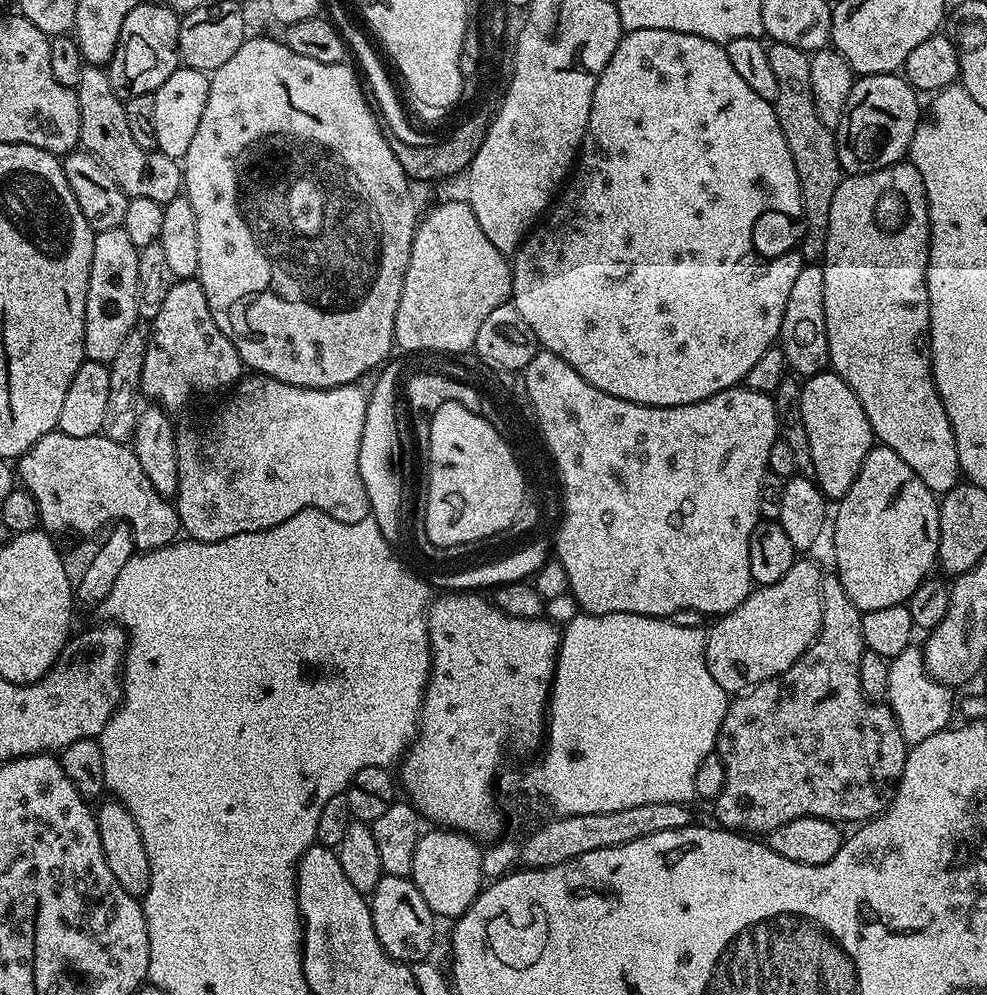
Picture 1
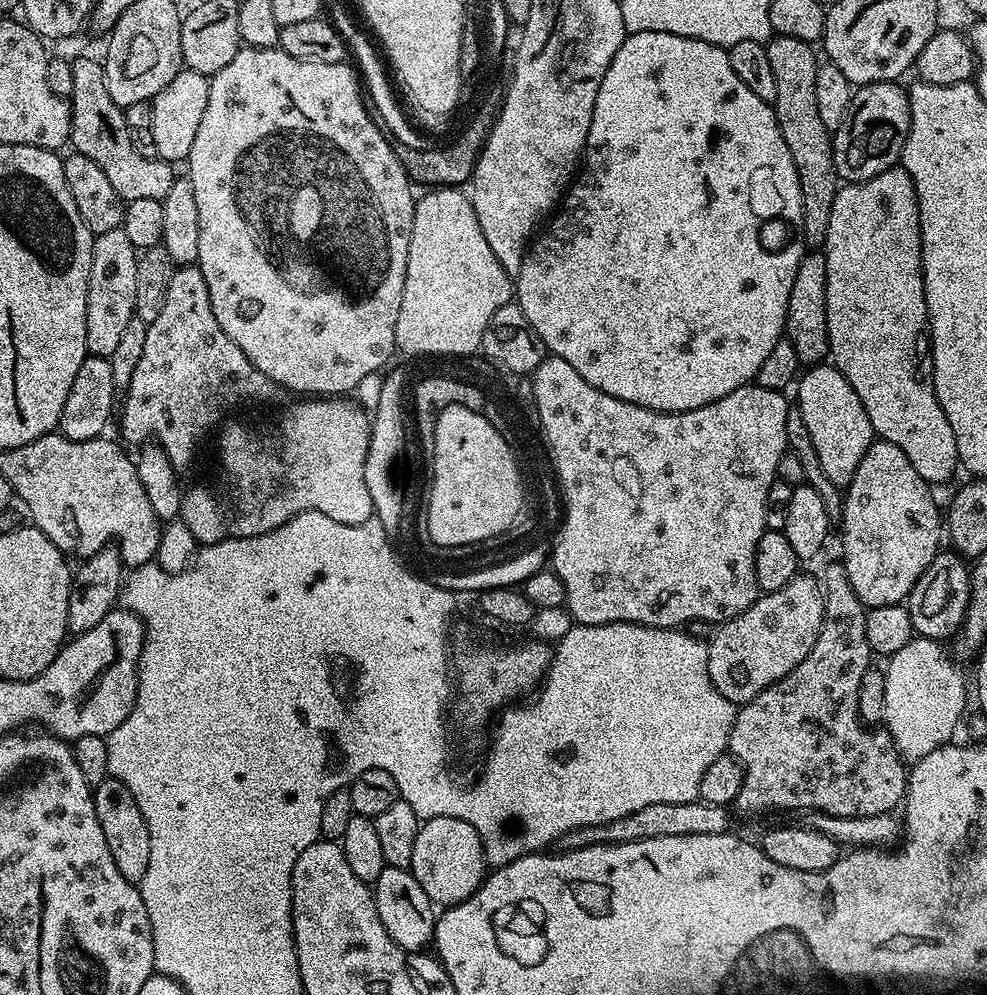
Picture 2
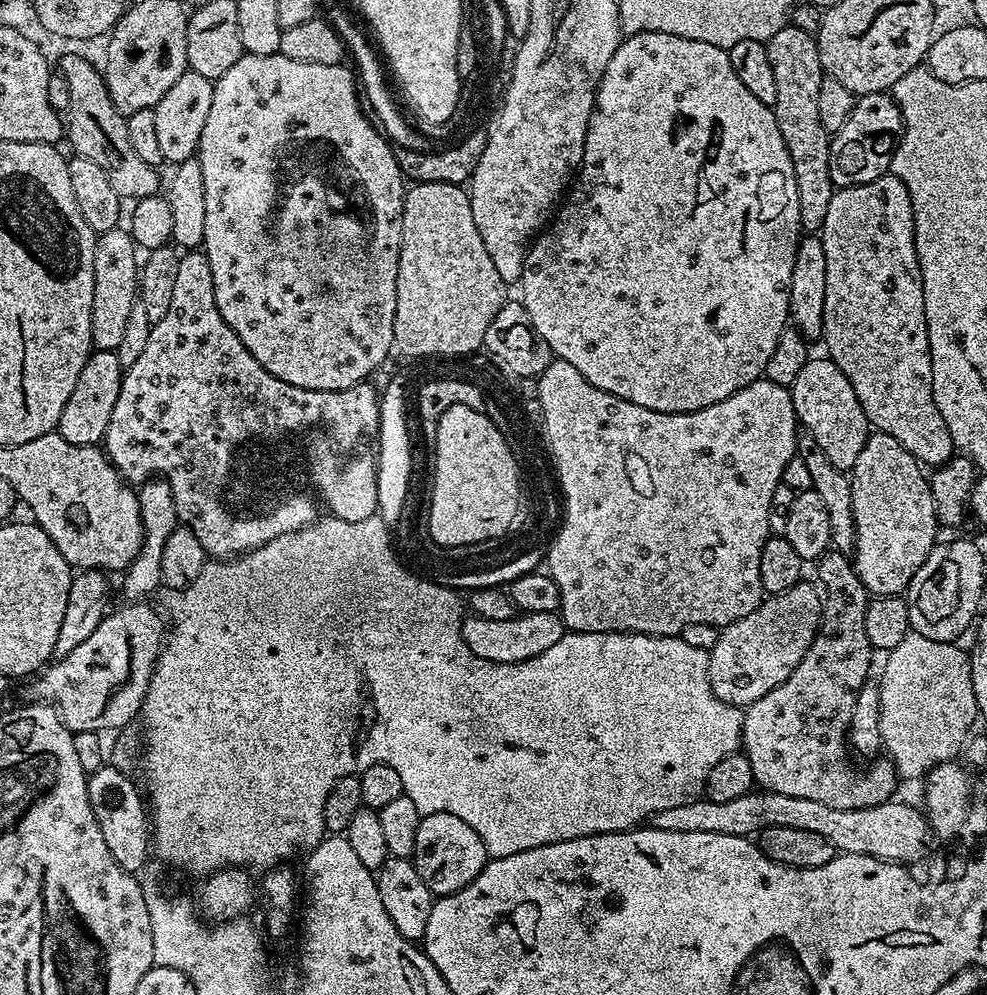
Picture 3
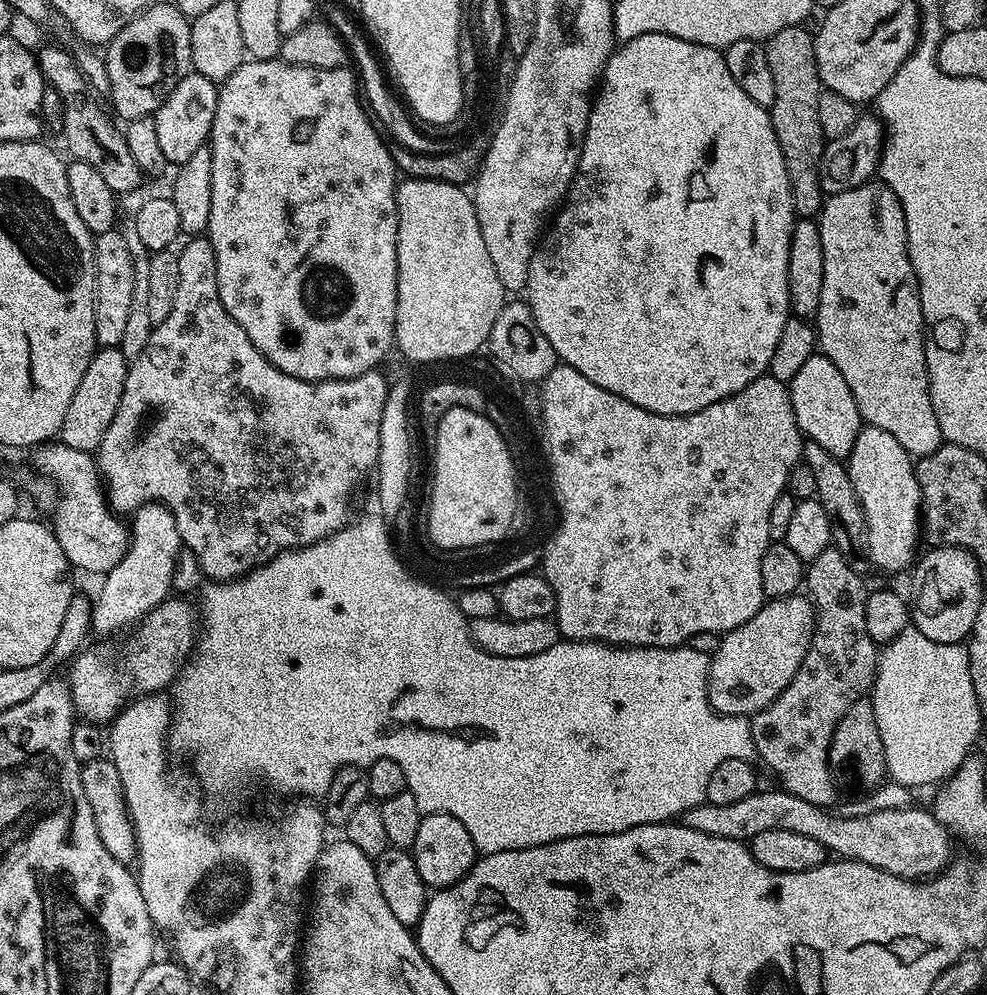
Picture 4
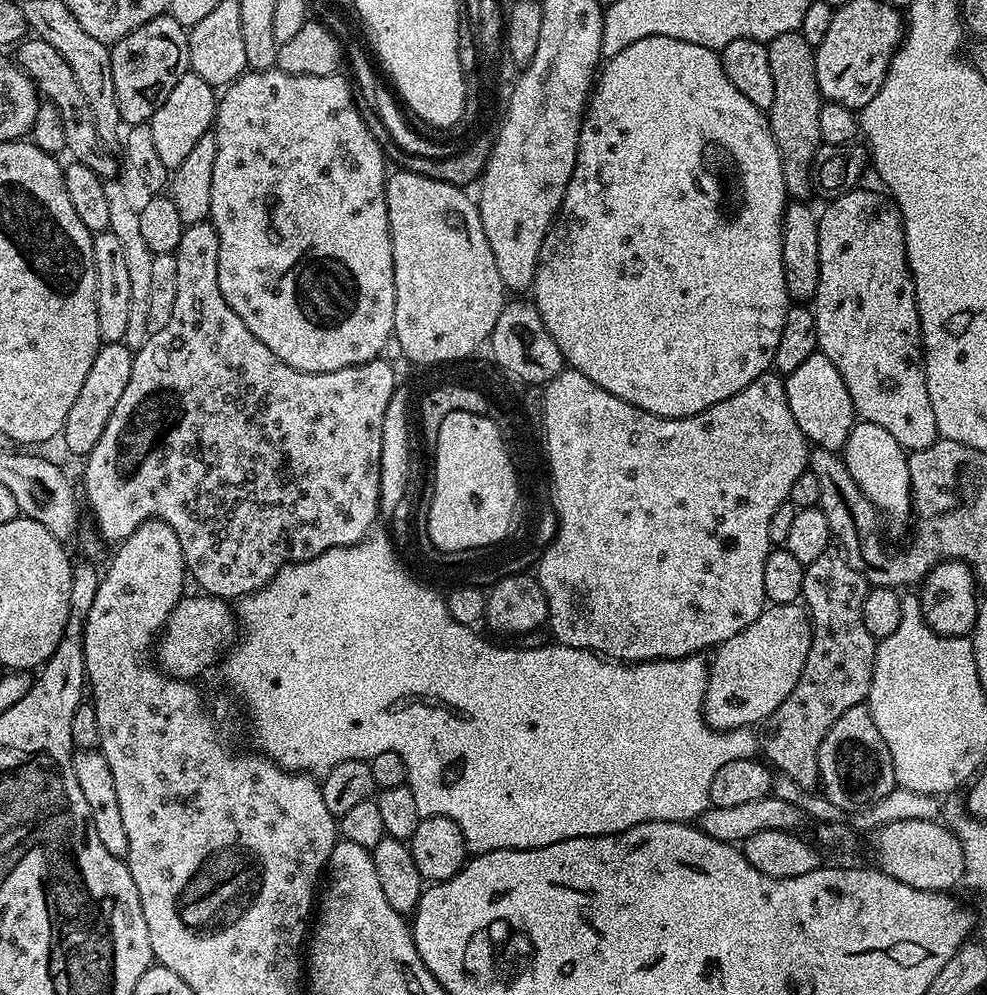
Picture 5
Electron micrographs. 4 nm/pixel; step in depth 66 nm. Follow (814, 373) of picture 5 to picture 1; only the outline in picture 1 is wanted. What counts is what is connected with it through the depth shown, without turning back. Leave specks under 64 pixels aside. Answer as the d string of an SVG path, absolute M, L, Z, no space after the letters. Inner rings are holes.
M825 370L807 377L800 384L800 409L806 438L810 438L810 458L814 462L814 479L820 493L832 502L838 502L854 486L866 454L874 446L870 418L858 402L858 394L846 386L837 372Z

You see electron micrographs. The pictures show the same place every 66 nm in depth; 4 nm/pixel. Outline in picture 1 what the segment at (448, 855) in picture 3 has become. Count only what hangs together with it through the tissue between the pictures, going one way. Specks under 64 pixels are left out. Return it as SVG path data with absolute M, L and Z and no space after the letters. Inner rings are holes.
M443 826L425 831L414 850L414 866L410 879L418 886L418 894L426 898L426 906L430 906L433 917L449 916L455 918L465 912L476 901L486 874L480 865L481 845L471 836L463 832Z

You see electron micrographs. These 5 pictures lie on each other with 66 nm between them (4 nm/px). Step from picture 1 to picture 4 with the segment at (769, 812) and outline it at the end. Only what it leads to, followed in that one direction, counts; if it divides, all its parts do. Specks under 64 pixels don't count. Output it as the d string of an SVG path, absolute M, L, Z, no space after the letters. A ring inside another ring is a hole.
M829 546L826 550L822 550L822 554L818 554L818 558L814 558L807 565L806 592L816 609L816 629L812 635L810 650L806 650L806 658L802 658L802 666L798 666L798 674L794 674L790 686L786 686L786 690L782 690L782 694L778 694L778 698L774 698L774 702L770 706L766 706L761 712L757 712L755 716L751 717L752 737L754 738L757 757L761 761L764 759L765 766L774 775L780 776L779 787L798 798L806 798L806 802L814 802L821 806L832 806L832 803L836 800L837 781L834 779L832 768L828 765L828 751L830 750L832 735L842 718L842 714L846 714L846 710L850 710L850 706L854 706L854 702L861 699L871 689L872 682L876 678L876 666L878 663L878 645L870 638L870 634L866 634L866 598L868 597L869 589L864 588L863 578L848 564L851 564L849 557L843 556L839 548Z

